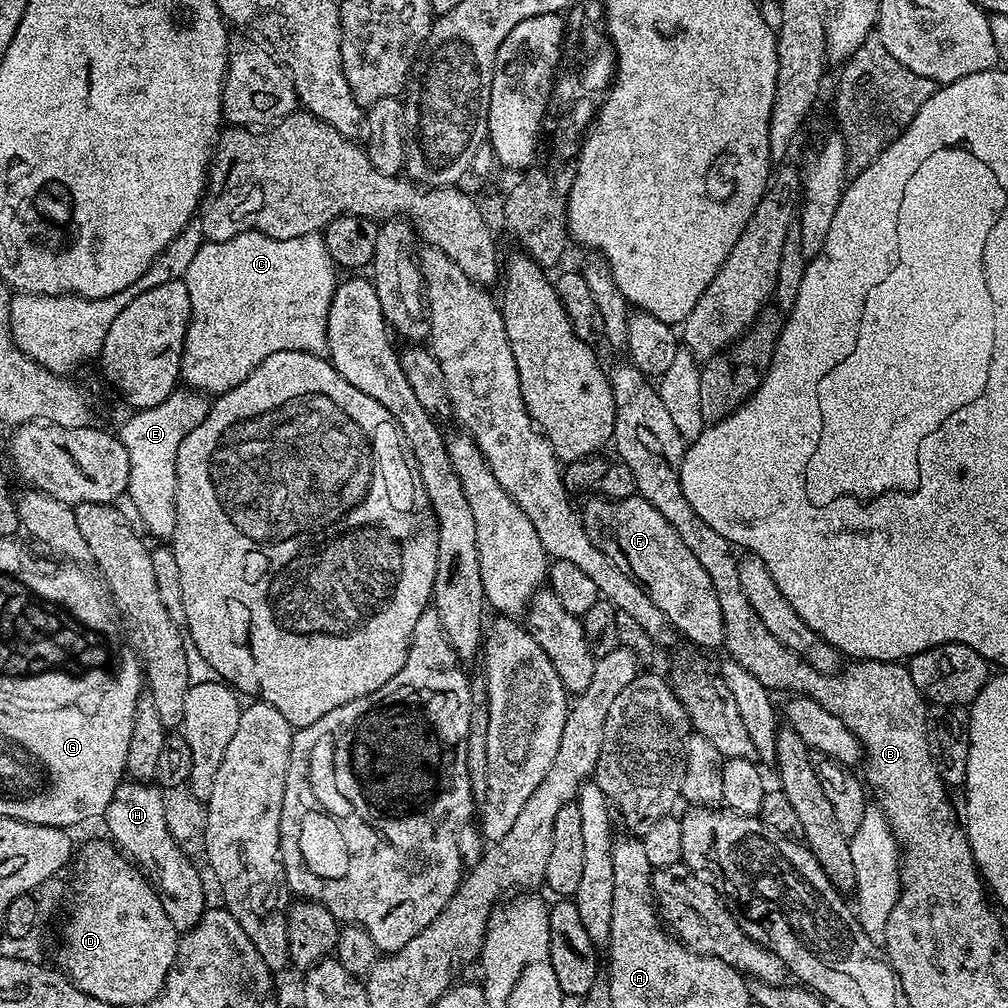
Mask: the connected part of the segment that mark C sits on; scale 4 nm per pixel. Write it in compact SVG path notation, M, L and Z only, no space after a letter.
M243 232L226 242L205 242L198 250L198 254L194 254L194 262L190 262L190 270L186 270L183 279L186 290L190 294L190 310L192 311L188 323L188 333L184 339L184 357L180 363L183 383L189 389L198 392L219 394L238 386L238 382L245 380L262 361L270 358L270 354L278 354L282 350L323 353L328 347L328 315L330 314L330 302L334 298L338 283L336 272L338 273L337 265L333 264L330 250L326 250L326 242L320 232L311 232L305 236L285 240L275 240L264 236L261 232Z

